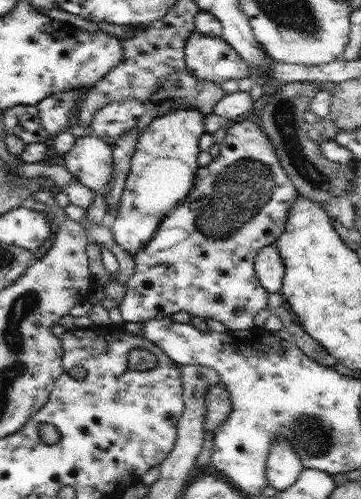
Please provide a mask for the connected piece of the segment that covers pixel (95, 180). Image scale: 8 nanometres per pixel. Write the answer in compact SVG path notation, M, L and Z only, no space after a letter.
M84 136L76 138L73 146L65 153L66 168L77 181L100 193L106 200L108 183L114 171L113 146L102 138Z

